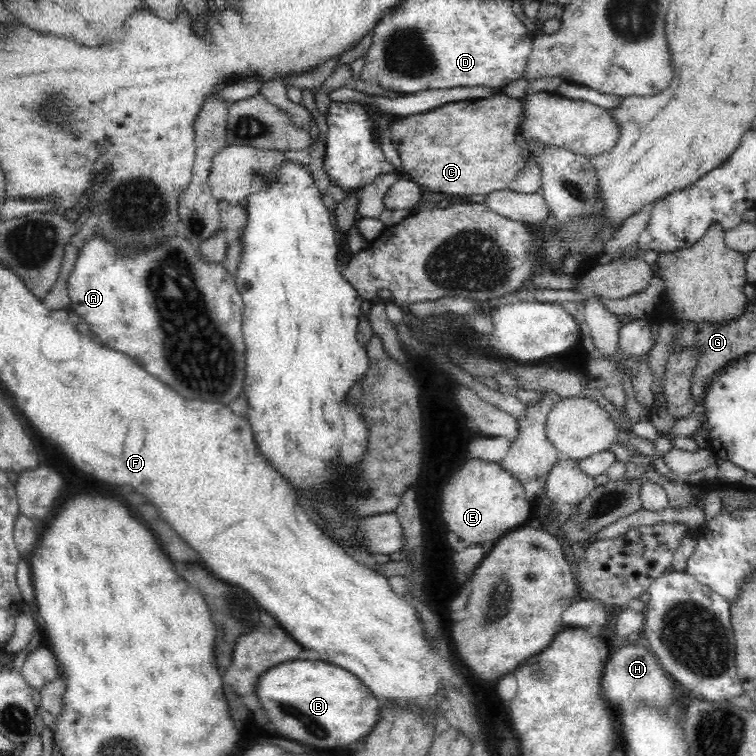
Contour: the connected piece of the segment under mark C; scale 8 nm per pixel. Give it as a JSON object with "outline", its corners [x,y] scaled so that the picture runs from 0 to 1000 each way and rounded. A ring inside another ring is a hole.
{"outline":[[[656,123],[648,130],[595,135],[565,149],[520,156],[513,168],[516,188],[529,209],[532,228],[542,241],[574,257],[646,258],[659,251],[672,251],[673,243],[694,218],[690,194],[683,187],[689,148],[689,131],[671,128],[665,123]]]}

